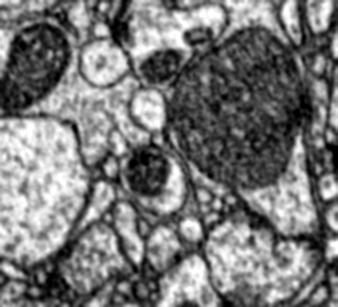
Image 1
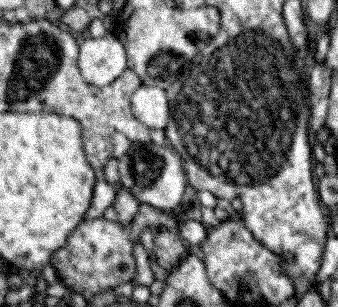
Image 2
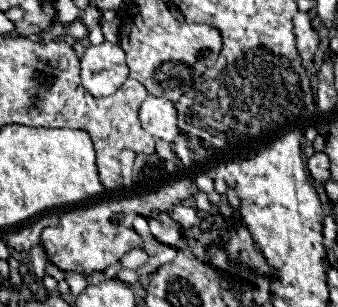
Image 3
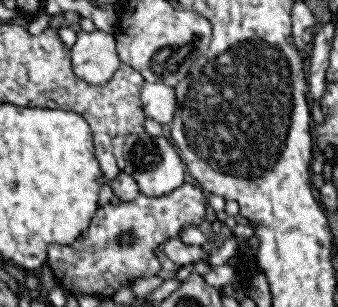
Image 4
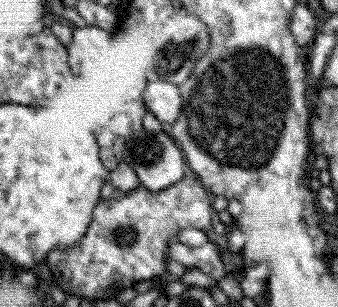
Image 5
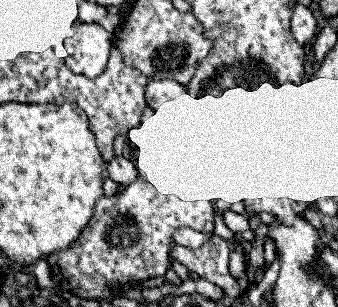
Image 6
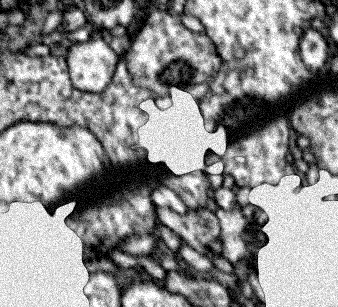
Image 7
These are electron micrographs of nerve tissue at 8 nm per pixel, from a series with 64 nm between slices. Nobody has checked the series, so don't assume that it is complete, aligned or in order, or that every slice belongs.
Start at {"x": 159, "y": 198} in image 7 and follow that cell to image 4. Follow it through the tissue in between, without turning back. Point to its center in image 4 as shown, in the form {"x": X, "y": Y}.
{"x": 191, "y": 235}

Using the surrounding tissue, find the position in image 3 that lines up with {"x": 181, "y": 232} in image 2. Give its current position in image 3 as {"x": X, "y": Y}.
{"x": 172, "y": 211}

